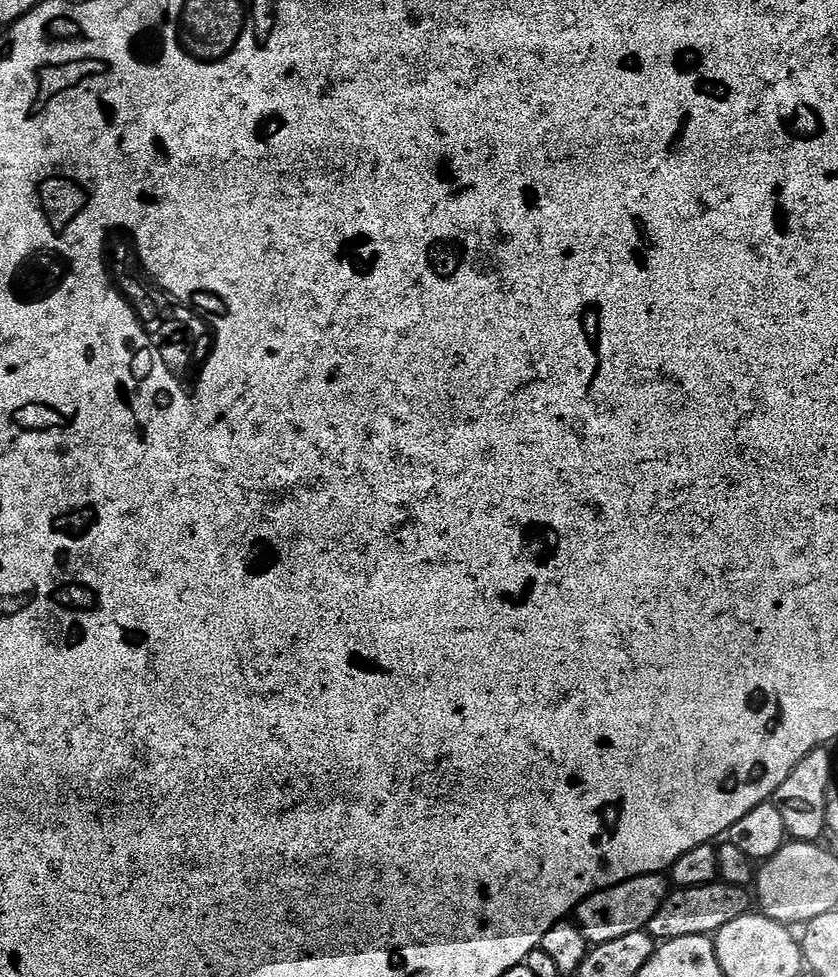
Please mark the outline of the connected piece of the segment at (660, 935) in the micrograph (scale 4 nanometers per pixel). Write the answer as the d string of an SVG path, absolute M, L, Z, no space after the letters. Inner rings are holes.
M723 882L677 888L669 891L662 906L658 906L658 914L650 918L646 930L657 942L691 936L712 936L722 930L722 926L734 922L734 918L747 916L753 904L754 900L748 888L730 886Z

